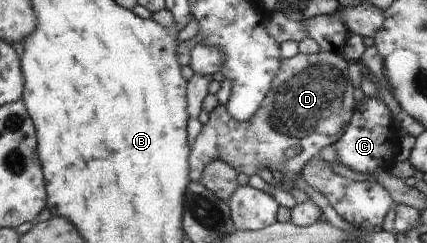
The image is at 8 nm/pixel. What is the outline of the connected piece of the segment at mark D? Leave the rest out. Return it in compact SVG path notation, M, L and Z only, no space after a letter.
M319 51L315 54L304 55L298 52L292 58L282 58L279 70L273 77L270 89L262 100L257 112L250 121L236 121L227 112L225 104L218 104L210 113L209 119L203 124L200 133L191 145L189 153L189 178L192 182L198 182L202 178L206 166L214 160L222 160L237 173L246 173L251 176L258 169L268 169L272 173L280 171L285 180L294 182L289 192L294 196L298 204L312 201L310 197L298 188L295 180L301 175L302 166L327 145L335 144L346 131L351 120L351 114L355 110L356 103L353 97L354 86L348 76L350 62L334 52Z

